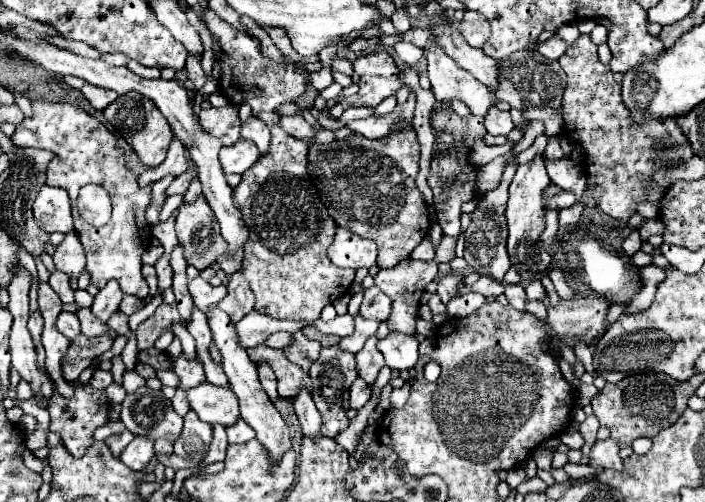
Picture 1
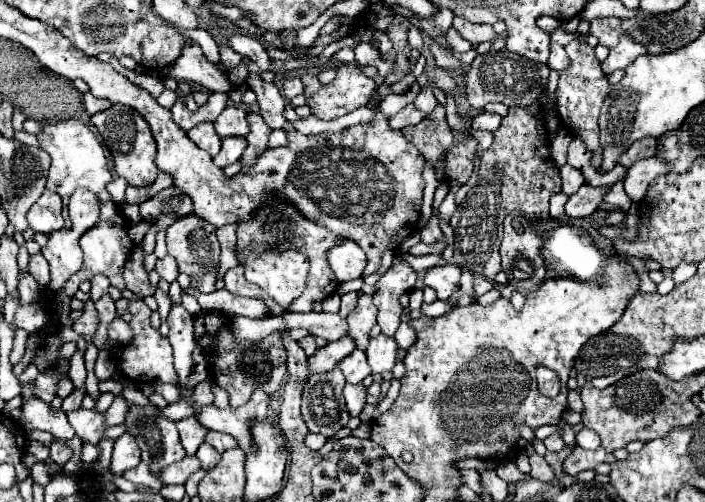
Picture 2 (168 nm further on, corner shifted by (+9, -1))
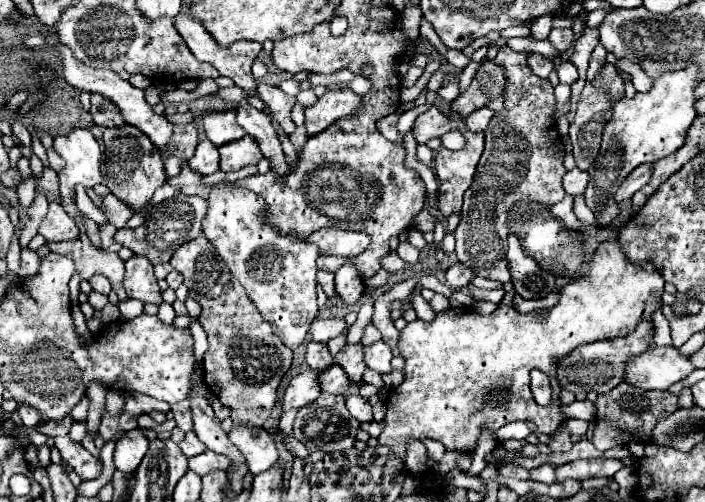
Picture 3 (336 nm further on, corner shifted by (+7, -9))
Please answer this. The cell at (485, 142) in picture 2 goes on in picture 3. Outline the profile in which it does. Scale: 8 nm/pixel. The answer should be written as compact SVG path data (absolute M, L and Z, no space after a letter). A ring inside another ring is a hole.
M451 131L444 134L441 137L441 142L445 148L452 151L461 150L466 144L465 138L458 131Z

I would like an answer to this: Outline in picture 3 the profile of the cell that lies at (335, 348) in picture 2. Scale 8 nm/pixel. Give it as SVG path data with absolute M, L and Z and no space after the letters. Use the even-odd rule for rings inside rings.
M313 368L297 374L291 384L285 390L283 396L283 410L289 408L301 408L309 402L313 402L319 396L319 372Z

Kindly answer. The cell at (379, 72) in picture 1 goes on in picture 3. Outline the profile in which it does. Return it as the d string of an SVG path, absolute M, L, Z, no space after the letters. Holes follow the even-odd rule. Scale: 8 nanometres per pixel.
M349 88L327 90L315 106L305 108L305 128L309 136L315 136L335 124L339 118L363 110L363 96L355 94Z

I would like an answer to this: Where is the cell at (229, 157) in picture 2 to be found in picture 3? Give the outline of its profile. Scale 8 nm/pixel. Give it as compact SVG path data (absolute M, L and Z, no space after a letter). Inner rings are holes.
M249 136L219 146L219 154L223 172L239 170L247 164L259 164L259 160L263 158L263 154L259 152L259 144L255 144L255 140L251 140Z

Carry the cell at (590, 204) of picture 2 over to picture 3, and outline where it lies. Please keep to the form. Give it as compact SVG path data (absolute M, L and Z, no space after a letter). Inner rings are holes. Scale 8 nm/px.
M643 164L639 168L635 168L635 172L631 172L631 176L627 176L627 180L623 180L623 184L619 186L617 194L615 194L615 202L623 202L627 198L631 198L639 188L643 188L651 178L651 164Z

